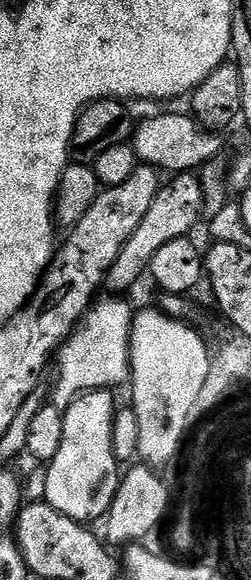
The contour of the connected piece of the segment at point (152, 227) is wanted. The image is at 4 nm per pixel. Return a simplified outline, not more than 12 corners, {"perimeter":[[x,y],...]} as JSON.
{"perimeter":[[194,173],[160,185],[145,220],[107,270],[112,295],[148,273],[169,240],[201,218]]}

